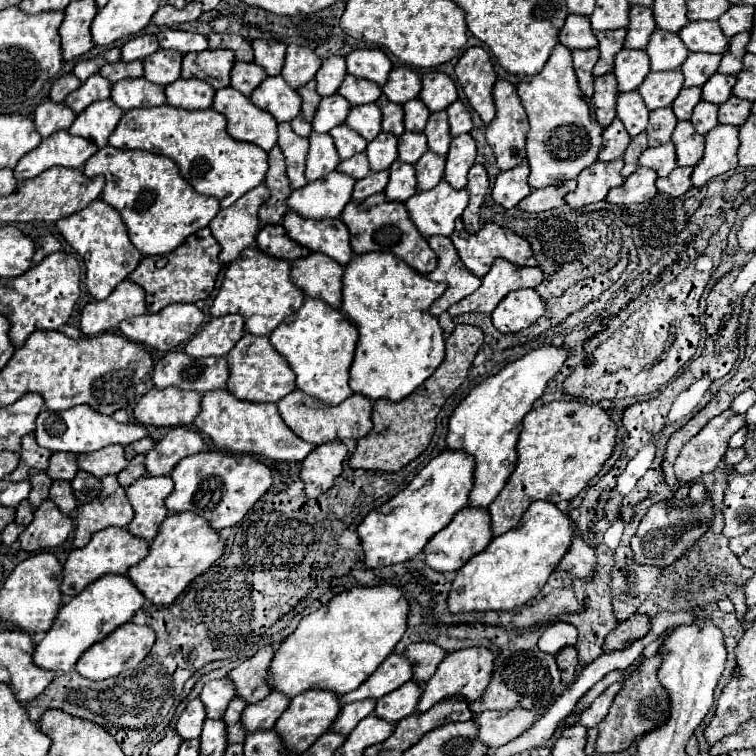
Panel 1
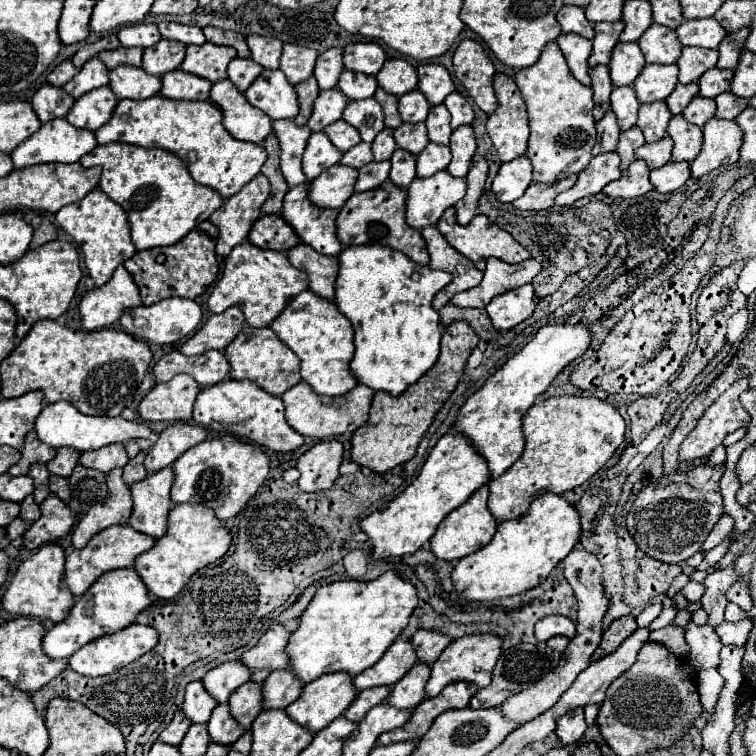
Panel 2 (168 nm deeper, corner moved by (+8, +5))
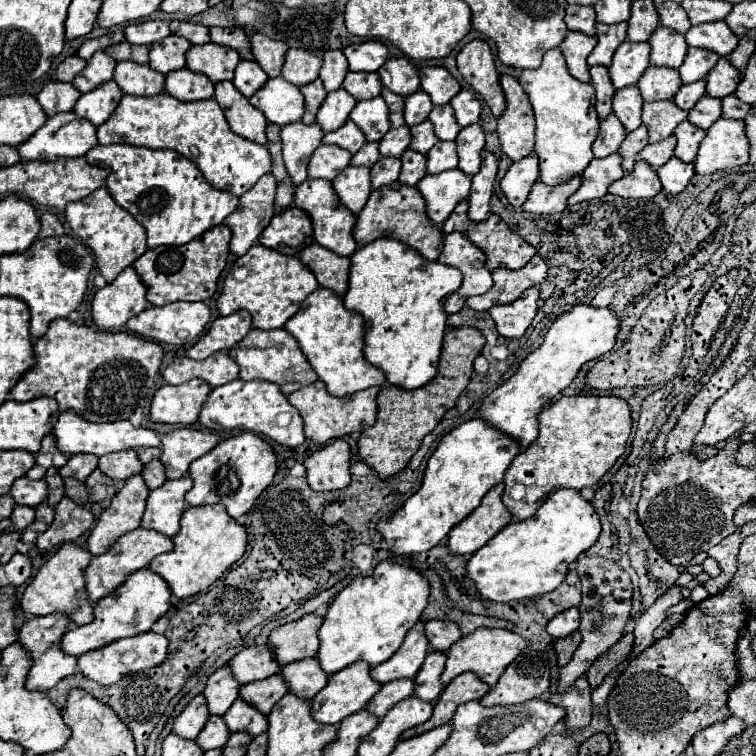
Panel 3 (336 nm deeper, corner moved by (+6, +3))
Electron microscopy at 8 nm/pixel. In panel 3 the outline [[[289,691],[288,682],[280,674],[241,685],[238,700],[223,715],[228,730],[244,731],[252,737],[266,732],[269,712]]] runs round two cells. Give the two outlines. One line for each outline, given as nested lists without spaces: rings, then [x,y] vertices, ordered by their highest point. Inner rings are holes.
[[[280,674],[270,676],[266,680],[249,682],[241,685],[239,697],[269,715],[273,706],[290,691],[288,682]]]
[[[241,697],[233,702],[223,718],[231,733],[244,731],[255,737],[268,730],[268,715],[263,714]]]

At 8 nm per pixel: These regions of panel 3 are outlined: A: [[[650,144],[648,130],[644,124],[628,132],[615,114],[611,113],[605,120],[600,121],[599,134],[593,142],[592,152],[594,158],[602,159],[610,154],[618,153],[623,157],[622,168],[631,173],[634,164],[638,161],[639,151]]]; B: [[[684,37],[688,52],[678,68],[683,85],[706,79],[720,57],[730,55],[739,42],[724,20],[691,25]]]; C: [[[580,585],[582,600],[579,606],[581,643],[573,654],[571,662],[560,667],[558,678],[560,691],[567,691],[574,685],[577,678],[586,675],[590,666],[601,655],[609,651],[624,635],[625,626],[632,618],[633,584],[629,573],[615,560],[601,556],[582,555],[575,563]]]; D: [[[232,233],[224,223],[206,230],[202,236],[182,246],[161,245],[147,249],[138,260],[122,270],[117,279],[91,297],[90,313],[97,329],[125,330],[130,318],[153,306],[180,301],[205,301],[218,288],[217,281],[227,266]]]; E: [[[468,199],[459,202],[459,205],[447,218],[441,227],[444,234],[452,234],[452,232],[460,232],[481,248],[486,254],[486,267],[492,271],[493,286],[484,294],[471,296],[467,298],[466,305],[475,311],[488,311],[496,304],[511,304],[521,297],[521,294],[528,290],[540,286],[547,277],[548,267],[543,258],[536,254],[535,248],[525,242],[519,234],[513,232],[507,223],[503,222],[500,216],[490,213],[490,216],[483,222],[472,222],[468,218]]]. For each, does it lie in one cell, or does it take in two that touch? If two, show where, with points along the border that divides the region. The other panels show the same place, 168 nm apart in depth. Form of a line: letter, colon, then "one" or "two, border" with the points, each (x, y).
A: two, border (627, 130), (618, 146), (618, 152)
B: two, border (688, 47), (710, 49), (719, 57)
C: one
D: two, border (132, 264), (132, 267), (145, 286), (146, 300), (150, 304)
E: two, border (535, 253), (521, 267), (514, 269), (497, 267), (492, 271)

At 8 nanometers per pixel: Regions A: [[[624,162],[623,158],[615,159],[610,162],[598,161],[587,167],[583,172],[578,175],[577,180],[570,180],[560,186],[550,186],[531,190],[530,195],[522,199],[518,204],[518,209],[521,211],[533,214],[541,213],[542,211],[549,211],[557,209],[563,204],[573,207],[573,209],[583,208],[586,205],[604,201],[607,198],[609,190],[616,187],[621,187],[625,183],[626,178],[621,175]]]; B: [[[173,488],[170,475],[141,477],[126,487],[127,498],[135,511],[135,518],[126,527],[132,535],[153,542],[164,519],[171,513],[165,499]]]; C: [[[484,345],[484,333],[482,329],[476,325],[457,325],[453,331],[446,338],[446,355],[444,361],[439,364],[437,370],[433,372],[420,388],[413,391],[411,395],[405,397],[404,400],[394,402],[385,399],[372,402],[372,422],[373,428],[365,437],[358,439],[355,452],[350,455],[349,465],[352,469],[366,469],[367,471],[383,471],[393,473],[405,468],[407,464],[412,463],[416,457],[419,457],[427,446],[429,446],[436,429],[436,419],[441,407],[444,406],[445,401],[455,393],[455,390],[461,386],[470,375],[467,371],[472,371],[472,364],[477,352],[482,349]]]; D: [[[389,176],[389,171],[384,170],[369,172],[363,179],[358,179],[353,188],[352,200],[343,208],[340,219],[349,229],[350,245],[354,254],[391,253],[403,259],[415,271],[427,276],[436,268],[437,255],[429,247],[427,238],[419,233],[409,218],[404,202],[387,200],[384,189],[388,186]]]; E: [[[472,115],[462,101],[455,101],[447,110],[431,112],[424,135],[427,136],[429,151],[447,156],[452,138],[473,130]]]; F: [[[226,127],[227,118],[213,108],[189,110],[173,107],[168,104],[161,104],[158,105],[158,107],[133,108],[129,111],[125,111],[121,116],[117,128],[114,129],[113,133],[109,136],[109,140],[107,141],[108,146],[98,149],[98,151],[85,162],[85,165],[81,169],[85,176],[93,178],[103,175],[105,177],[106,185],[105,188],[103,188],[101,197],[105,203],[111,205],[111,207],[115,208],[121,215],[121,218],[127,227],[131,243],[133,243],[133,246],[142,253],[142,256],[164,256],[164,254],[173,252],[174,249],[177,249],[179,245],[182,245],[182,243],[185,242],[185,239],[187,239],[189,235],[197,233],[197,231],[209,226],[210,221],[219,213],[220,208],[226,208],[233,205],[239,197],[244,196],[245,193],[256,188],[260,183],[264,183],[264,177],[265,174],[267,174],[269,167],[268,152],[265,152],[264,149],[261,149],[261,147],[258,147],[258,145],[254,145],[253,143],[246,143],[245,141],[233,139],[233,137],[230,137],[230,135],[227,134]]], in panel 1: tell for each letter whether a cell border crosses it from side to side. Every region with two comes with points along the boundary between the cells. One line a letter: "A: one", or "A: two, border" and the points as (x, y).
A: two, border (576, 180), (574, 189), (563, 198), (565, 203)
B: one
C: one
D: two, border (383, 192), (377, 192), (363, 199), (352, 200)
E: two, border (447, 110), (449, 131), (452, 137)
F: two, border (108, 146), (165, 154), (198, 192), (213, 196), (220, 207)

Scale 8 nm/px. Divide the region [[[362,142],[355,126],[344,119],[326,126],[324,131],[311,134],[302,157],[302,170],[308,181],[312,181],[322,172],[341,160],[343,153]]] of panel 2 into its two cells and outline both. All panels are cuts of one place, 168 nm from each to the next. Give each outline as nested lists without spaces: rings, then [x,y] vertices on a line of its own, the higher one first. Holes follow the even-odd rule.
[[[344,119],[337,120],[333,124],[326,126],[325,135],[328,136],[329,140],[335,145],[337,150],[345,153],[353,146],[362,142],[361,135],[355,126],[351,126],[349,122]]]
[[[325,131],[311,134],[302,157],[302,170],[308,181],[312,181],[322,172],[329,169],[341,160],[343,152],[337,150],[335,145],[325,135]]]

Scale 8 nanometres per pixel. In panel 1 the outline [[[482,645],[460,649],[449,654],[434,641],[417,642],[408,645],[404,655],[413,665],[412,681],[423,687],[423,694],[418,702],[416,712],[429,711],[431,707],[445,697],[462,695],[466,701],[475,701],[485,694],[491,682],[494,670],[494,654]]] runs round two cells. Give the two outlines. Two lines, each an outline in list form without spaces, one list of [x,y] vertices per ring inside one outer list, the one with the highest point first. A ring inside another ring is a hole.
[[[429,640],[408,645],[404,655],[409,658],[413,665],[412,681],[416,681],[419,686],[423,687],[424,683],[431,679],[448,653],[436,645],[434,641]]]
[[[482,645],[450,652],[437,669],[431,679],[424,683],[423,694],[418,702],[416,712],[429,711],[431,707],[445,699],[445,697],[462,695],[466,701],[475,701],[485,694],[491,682],[494,670],[494,654]]]

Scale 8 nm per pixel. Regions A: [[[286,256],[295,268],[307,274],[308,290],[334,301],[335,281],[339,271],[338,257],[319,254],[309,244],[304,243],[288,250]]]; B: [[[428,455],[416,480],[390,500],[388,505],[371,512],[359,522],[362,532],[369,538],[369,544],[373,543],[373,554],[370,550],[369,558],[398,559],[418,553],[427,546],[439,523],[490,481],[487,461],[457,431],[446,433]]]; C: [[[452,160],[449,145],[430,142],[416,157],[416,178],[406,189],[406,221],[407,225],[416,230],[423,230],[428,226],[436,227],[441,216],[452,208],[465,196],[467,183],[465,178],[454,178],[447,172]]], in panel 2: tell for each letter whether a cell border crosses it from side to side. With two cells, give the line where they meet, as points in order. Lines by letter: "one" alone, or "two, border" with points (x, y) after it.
A: one
B: one
C: two, border (445, 169), (440, 169), (426, 177), (416, 177)

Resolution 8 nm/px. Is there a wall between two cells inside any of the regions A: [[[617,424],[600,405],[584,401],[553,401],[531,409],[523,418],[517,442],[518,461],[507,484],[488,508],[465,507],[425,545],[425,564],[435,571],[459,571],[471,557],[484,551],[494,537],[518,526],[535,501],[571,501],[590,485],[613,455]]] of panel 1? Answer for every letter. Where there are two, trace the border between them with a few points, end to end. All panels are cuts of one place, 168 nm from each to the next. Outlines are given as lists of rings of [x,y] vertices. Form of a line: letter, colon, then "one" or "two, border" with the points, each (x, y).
A: two, border (488, 508), (491, 519), (491, 531), (494, 536)

